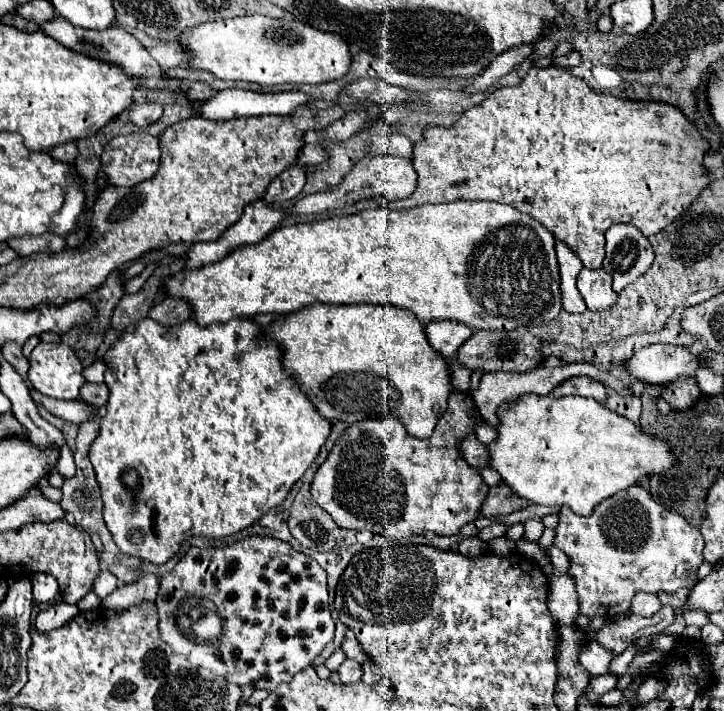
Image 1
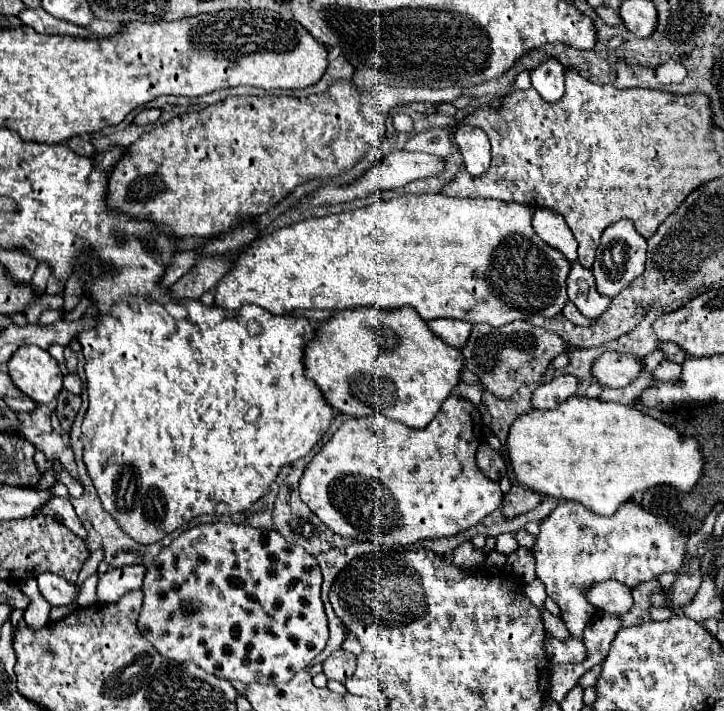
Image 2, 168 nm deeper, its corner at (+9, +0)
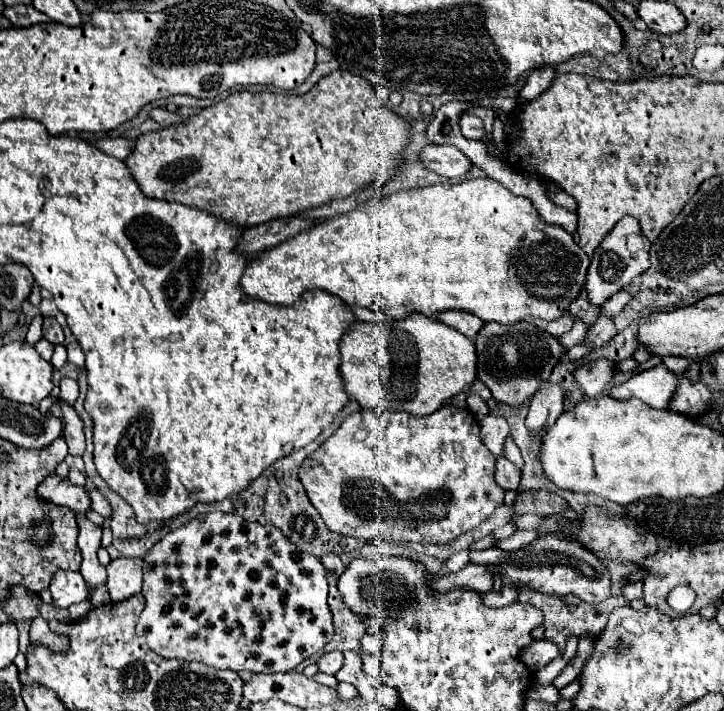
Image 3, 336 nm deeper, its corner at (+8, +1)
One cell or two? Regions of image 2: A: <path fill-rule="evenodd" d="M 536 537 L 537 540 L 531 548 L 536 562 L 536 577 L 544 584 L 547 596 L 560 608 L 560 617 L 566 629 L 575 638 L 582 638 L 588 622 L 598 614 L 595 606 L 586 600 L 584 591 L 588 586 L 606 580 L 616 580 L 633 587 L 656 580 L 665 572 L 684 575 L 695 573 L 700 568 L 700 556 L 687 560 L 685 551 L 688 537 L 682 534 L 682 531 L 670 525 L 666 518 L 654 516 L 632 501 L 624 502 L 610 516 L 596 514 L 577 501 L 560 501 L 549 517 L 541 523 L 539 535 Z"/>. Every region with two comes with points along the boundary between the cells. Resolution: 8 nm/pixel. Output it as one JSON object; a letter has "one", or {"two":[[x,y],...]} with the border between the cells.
{"A":"one"}

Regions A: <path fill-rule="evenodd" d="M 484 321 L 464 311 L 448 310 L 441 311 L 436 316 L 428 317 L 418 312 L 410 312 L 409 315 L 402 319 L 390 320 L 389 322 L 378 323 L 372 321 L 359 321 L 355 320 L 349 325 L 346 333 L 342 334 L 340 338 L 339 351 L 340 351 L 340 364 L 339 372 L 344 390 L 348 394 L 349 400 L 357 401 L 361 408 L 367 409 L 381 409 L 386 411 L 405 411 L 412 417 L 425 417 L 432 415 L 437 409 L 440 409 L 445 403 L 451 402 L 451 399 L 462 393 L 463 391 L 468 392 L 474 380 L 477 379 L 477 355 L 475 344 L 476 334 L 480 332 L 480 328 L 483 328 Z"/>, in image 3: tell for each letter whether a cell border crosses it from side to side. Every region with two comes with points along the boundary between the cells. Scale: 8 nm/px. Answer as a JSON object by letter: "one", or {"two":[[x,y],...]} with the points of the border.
{"A":{"two":[[435,316],[437,320],[451,326],[472,340]]}}

